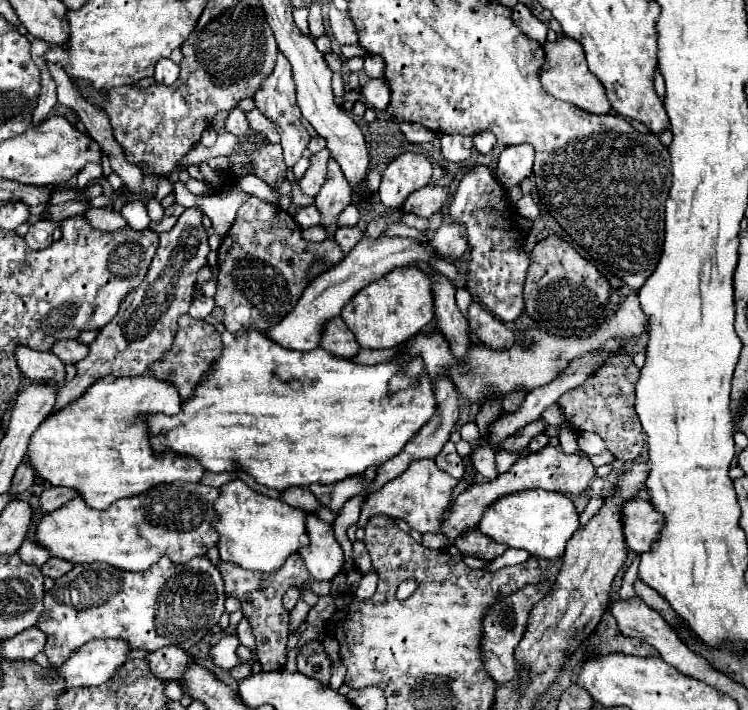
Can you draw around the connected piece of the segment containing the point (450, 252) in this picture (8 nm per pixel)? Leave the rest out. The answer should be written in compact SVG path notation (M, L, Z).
M443 224L431 238L431 246L445 258L459 258L469 248L465 228L461 224Z

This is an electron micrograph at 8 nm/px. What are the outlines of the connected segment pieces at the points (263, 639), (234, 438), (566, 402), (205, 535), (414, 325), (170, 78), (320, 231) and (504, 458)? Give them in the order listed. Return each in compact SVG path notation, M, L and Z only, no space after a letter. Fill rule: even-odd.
M221 562L219 572L225 580L225 594L241 600L245 618L249 620L255 640L257 640L257 656L263 666L263 670L273 672L273 670L282 669L287 661L287 632L289 627L290 613L283 608L281 598L287 592L289 584L283 584L281 580L275 580L275 572L261 574L253 570L245 570L237 564Z
M225 330L221 358L215 362L207 380L197 386L193 398L183 402L181 412L175 416L153 414L147 416L147 420L153 448L171 448L173 452L195 456L205 470L211 472L231 472L237 464L259 484L281 492L287 486L335 484L349 476L361 476L369 466L381 466L397 456L435 412L437 402L433 396L433 382L419 356L409 362L393 360L361 366L321 348L309 352L287 350L261 332L249 332L235 338ZM399 372L413 382L405 390L391 392L389 380Z
M629 352L611 356L589 380L581 386L565 392L559 398L559 408L565 420L575 432L595 432L607 444L607 450L621 462L633 462L641 456L645 434L641 422L635 414L635 382L639 378L639 368L633 364Z
M173 482L173 484L161 484L157 488L151 488L143 492L141 496L123 498L113 504L113 508L107 508L105 512L97 512L89 508L81 496L65 502L59 510L45 514L41 522L37 524L37 542L43 544L53 556L65 558L73 564L83 562L107 562L115 568L129 570L129 572L143 572L151 564L155 564L163 554L167 554L175 564L187 564L195 556L205 556L209 548L217 546L217 530L213 528L213 522L217 520L215 512L215 500L221 494L219 488L205 486L205 484L191 484L191 482Z
M417 266L395 268L357 292L343 308L341 318L355 334L361 348L393 348L407 342L433 320L433 288L429 288L429 274Z
M159 60L159 62L155 64L155 74L153 74L153 78L155 78L157 84L169 86L173 84L178 77L179 65L175 64L173 60Z
M317 224L317 226L305 228L303 230L303 238L309 240L309 242L323 242L323 240L329 238L329 234L325 232L325 228L321 228L321 224Z
M499 450L497 454L495 454L495 458L497 458L497 470L503 474L503 472L507 472L513 464L515 464L515 460L519 458L519 456L523 456L523 454L529 454L529 450L523 450L521 454L511 454L511 452L505 452L505 450Z

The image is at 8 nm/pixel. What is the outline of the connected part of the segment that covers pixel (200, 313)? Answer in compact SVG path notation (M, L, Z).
M203 296L203 298L193 300L193 304L191 304L191 308L189 308L189 314L191 314L193 318L207 318L213 308L215 308L215 300Z

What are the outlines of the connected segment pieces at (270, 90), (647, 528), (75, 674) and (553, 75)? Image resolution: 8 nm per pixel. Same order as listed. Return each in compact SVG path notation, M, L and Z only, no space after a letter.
M277 56L277 64L271 76L267 76L261 84L261 90L253 96L257 102L257 108L269 118L273 120L273 124L277 126L279 134L281 134L281 146L283 146L283 156L285 156L285 164L289 168L293 168L295 163L301 158L303 150L307 148L311 136L307 132L307 128L301 124L301 112L297 108L297 100L295 100L295 84L293 84L293 76L291 76L291 64L285 60L285 56Z
M637 498L623 508L623 530L629 550L643 554L661 538L665 516L653 510L649 498Z
M91 640L73 652L57 672L69 682L69 688L99 686L117 674L117 668L129 660L129 652L123 640Z
M561 38L557 42L547 42L543 46L545 50L545 64L541 68L541 84L543 88L569 104L575 104L577 108L589 112L589 114L607 114L611 110L611 104L605 96L605 88L603 84L589 72L587 68L587 60L585 60L585 52L581 48L581 44L573 38Z

